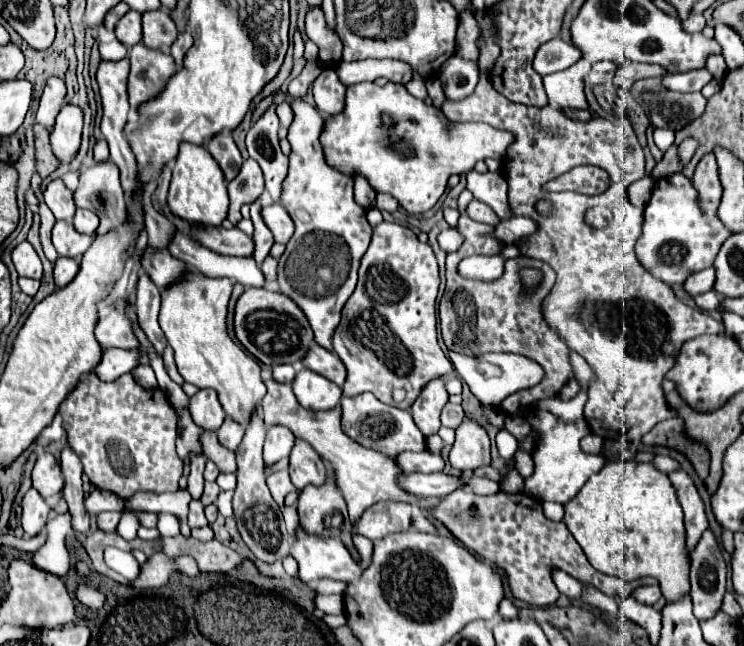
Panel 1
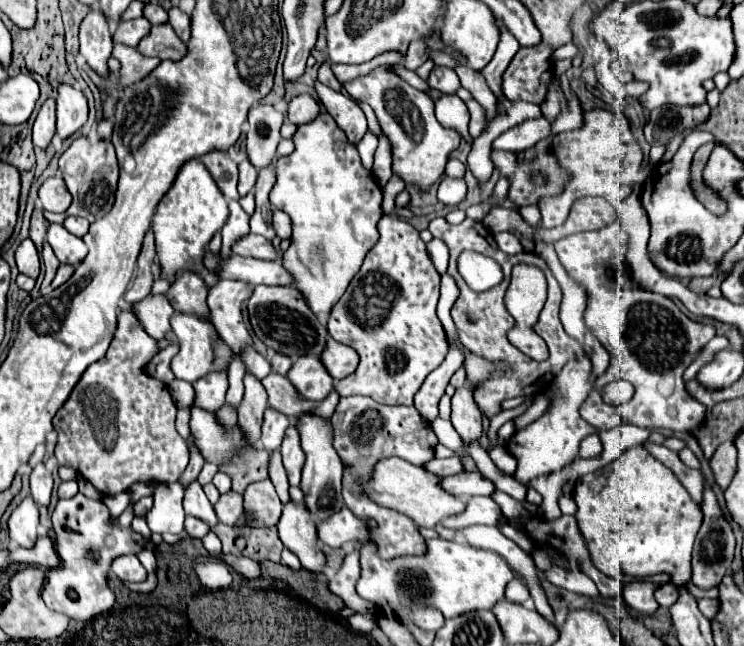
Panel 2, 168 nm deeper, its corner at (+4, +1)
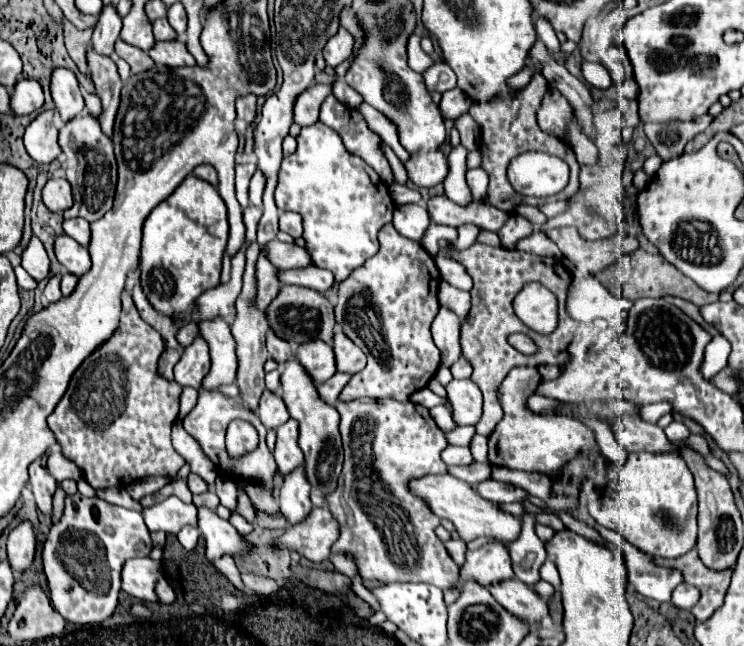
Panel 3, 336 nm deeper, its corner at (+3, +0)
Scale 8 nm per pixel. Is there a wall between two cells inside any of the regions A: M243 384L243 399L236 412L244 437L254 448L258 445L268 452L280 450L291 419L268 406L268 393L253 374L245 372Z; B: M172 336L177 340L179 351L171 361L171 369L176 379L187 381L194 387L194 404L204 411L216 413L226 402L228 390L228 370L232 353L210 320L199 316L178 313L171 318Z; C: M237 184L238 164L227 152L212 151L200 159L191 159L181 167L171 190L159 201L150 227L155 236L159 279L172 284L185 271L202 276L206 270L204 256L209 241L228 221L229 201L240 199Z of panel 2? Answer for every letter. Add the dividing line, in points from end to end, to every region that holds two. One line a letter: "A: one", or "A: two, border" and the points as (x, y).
A: two, border (268, 406), (262, 416), (258, 445)
B: two, border (226, 369), (210, 371), (191, 383)
C: two, border (200, 159), (219, 192), (228, 201)

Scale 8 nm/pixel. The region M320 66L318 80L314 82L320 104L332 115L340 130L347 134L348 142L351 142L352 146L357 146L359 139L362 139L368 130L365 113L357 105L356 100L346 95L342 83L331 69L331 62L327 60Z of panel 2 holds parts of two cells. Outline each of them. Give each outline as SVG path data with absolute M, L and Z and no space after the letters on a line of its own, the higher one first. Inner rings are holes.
M327 60L325 63L322 63L319 67L318 80L319 82L323 82L323 85L326 85L333 91L342 92L344 91L344 87L342 87L342 83L339 82L333 70L331 69L331 62Z
M319 80L314 84L322 107L332 115L340 130L347 134L348 142L351 142L352 146L357 146L359 139L362 139L361 137L368 130L368 122L363 110L357 105L356 100L346 95L345 91L333 91Z

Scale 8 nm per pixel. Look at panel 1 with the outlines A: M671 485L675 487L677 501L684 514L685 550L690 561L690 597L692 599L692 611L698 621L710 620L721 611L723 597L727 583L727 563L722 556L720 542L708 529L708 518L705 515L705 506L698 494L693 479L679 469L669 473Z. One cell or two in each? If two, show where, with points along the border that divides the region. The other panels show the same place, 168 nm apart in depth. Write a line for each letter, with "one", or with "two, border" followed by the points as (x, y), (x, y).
A: two, border (707, 528), (698, 539), (690, 555)

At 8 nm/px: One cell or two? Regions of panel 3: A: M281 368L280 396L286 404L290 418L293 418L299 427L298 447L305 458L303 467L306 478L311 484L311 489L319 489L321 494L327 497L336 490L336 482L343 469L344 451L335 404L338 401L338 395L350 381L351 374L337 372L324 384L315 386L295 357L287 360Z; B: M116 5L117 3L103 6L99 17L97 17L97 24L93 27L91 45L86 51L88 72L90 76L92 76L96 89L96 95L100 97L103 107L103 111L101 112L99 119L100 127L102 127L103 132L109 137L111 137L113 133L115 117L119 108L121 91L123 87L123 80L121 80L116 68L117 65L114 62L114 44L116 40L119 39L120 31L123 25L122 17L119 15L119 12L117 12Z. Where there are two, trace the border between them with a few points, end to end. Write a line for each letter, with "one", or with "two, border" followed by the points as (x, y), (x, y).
A: two, border (317, 386), (318, 396), (324, 402), (334, 405)
B: two, border (90, 47), (98, 53), (113, 57)

